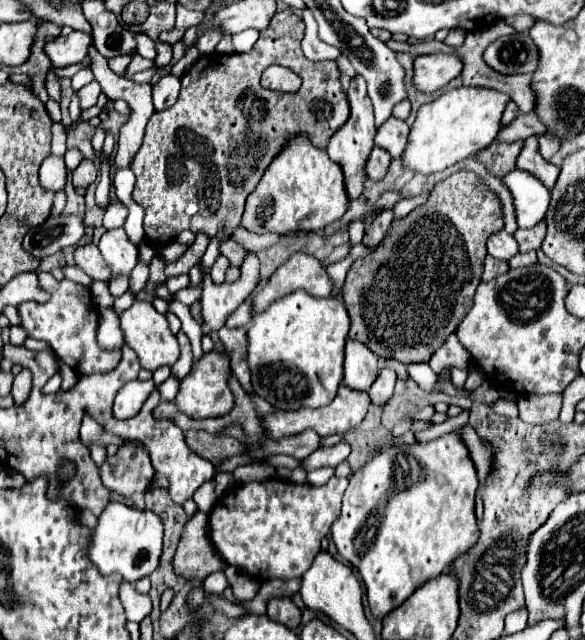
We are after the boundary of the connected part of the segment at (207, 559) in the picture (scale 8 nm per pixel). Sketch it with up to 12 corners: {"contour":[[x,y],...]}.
{"contour":[[209,515],[185,525],[175,571],[195,579],[225,567],[209,537]]}

